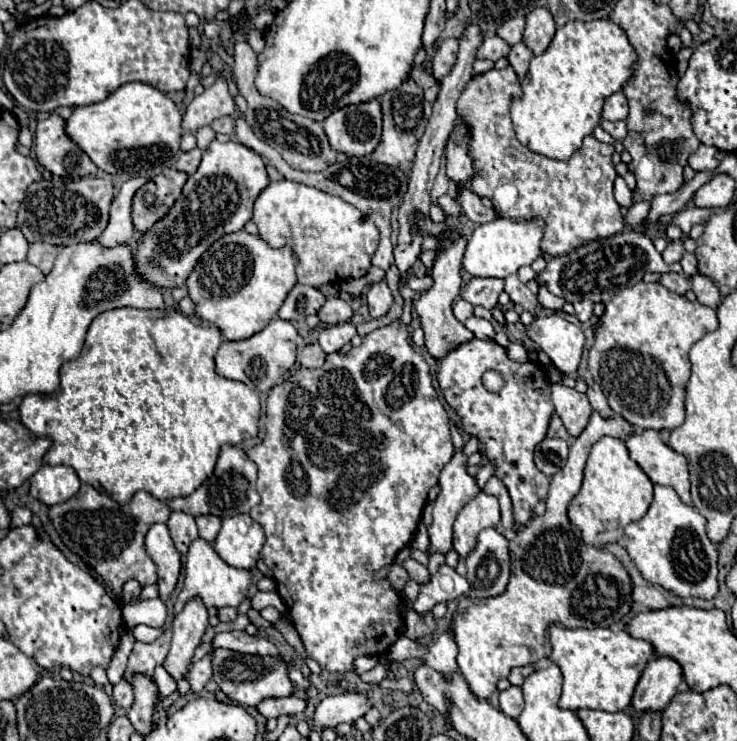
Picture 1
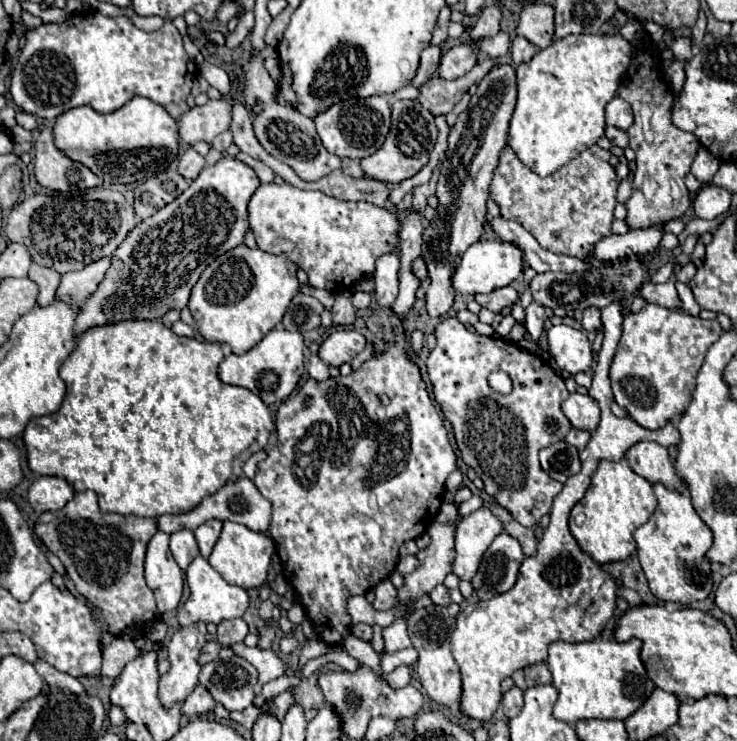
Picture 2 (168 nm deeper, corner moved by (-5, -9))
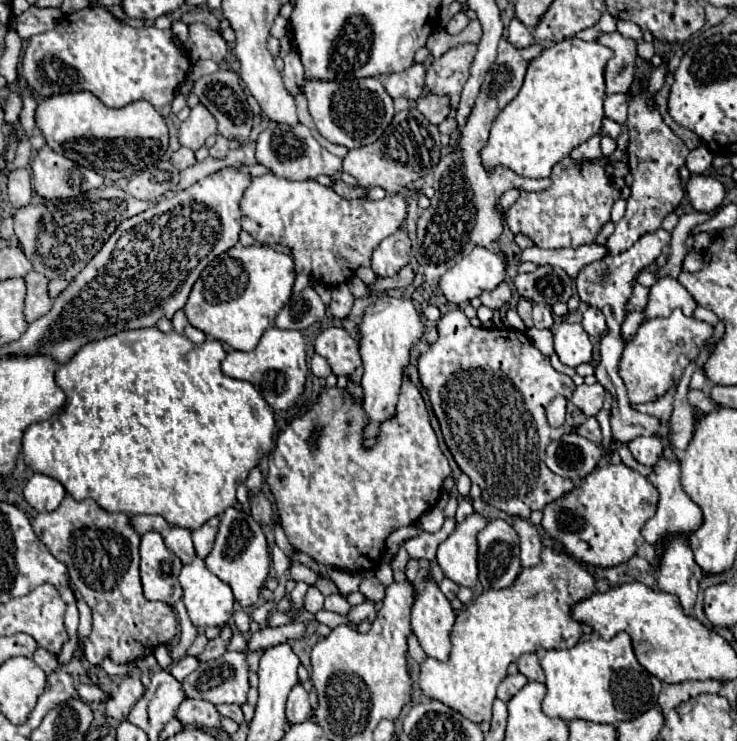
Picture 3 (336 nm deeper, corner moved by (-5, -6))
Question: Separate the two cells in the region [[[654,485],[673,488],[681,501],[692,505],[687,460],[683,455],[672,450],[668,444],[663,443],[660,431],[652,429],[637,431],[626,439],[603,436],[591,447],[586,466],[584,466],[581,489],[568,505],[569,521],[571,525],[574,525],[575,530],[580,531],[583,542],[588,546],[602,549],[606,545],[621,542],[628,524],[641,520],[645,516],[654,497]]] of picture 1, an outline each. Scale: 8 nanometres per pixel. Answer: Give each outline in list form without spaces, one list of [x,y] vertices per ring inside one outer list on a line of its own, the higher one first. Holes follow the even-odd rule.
[[[637,431],[624,442],[631,460],[647,474],[653,485],[673,488],[681,501],[692,505],[687,460],[663,443],[660,431]]]
[[[603,436],[591,447],[581,489],[568,505],[568,518],[588,546],[602,549],[621,542],[624,530],[645,516],[654,497],[654,485],[631,460],[624,439]]]

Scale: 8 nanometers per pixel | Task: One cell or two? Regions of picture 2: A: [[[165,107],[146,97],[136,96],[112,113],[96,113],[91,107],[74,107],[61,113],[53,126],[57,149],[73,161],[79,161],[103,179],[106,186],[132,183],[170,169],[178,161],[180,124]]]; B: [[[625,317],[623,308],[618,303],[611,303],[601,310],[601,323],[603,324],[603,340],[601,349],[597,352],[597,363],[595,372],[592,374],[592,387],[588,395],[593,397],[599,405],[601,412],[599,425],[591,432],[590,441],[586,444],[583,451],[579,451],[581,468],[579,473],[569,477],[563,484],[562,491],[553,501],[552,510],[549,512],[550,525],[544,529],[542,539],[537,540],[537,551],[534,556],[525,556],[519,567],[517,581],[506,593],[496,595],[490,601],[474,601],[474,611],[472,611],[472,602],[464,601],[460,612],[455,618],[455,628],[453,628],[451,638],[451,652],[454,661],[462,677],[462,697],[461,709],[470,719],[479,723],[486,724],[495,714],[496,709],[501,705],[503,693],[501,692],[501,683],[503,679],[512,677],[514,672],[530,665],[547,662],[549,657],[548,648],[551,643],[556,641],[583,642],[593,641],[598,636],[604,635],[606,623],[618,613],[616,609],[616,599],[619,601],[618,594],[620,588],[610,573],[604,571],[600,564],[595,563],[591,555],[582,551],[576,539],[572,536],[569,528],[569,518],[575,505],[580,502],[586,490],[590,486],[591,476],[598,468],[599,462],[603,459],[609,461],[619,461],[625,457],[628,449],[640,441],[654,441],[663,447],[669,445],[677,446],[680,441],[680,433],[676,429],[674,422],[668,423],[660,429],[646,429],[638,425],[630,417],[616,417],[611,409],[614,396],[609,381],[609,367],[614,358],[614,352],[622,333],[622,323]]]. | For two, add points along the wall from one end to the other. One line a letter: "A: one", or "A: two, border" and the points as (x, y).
A: one
B: one

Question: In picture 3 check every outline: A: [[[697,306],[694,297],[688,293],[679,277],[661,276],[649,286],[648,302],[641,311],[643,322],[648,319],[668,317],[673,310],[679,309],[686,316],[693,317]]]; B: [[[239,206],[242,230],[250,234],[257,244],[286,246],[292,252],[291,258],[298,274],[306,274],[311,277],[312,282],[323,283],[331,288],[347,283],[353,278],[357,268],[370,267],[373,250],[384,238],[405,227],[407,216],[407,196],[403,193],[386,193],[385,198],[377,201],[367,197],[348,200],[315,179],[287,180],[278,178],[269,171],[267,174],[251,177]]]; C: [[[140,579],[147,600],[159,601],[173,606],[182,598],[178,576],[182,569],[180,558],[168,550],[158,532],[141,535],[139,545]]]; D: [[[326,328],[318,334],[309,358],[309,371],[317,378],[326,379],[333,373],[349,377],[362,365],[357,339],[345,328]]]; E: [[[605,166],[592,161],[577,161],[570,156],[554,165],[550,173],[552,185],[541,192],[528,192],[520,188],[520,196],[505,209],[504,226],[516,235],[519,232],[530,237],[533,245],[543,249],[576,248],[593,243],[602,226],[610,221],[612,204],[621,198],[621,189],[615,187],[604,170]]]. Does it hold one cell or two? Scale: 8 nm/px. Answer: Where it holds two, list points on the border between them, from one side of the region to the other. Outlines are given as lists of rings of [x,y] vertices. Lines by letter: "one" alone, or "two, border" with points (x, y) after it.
A: one
B: one
C: one
D: two, border (312, 352), (321, 355), (327, 361), (332, 372)
E: one

